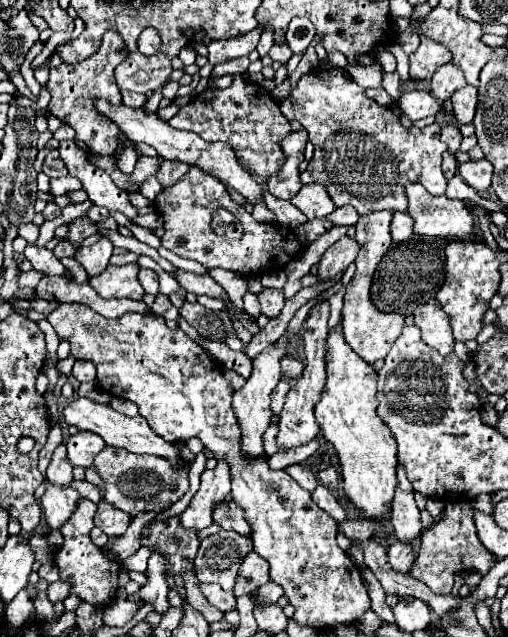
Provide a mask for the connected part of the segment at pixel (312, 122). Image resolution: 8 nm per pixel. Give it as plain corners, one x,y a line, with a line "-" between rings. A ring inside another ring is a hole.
316,68
304,74
292,94
280,104
288,120
298,120
314,144
314,158
308,164
312,178
322,184
336,206
354,206
358,214
374,210
406,212
404,184
422,180
422,186
442,196
446,178
440,170
446,144
440,140
440,124
426,128
404,128
398,116
378,106
364,94
364,88
348,80
342,70

